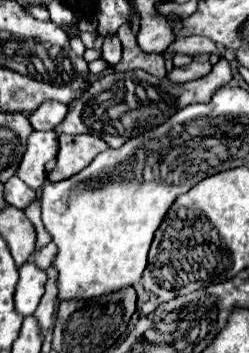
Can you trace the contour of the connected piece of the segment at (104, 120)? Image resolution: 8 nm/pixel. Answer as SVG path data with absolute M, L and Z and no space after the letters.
M220 59L212 71L206 77L200 77L196 81L188 83L170 83L168 79L152 77L150 73L144 73L142 69L130 69L124 73L112 73L104 71L98 77L94 77L88 85L88 89L82 93L82 97L76 97L72 105L68 105L68 117L56 125L56 133L68 133L68 135L96 135L104 139L112 149L122 147L132 137L138 137L158 125L162 125L166 119L170 119L176 111L180 111L186 105L192 103L208 103L212 93L228 85L232 81L232 71L226 59Z

